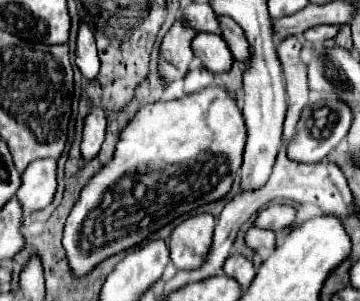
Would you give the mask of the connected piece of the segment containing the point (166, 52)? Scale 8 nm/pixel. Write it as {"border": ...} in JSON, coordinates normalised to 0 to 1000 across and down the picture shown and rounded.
{"border":[[[492,70],[475,90],[469,123],[453,130],[442,156],[442,203],[436,203],[436,236],[442,256],[458,282],[508,262],[514,243],[525,236],[525,216],[536,203],[536,169],[531,169],[531,130],[542,123],[536,96],[519,96],[514,76]]]}

